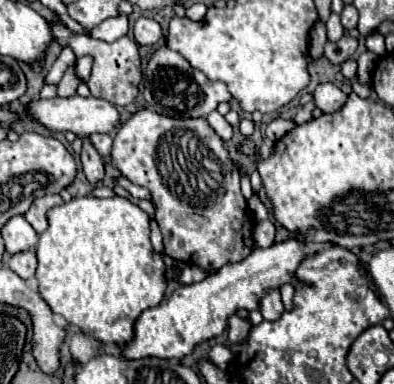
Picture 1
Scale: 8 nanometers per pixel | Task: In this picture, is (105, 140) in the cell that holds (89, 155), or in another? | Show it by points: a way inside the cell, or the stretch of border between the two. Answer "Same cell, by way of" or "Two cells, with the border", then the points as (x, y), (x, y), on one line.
Two cells, with the border (89, 137), (91, 143), (97, 148), (97, 151), (99, 151), (99, 153), (103, 155)

